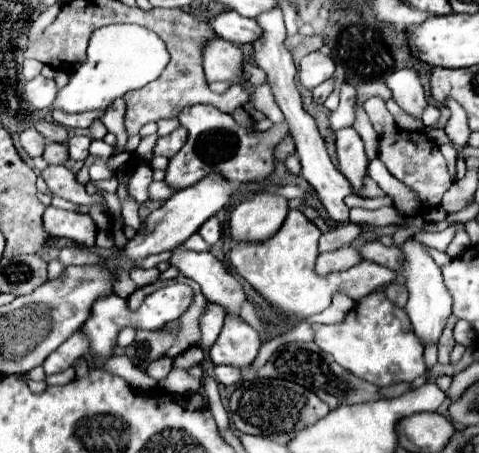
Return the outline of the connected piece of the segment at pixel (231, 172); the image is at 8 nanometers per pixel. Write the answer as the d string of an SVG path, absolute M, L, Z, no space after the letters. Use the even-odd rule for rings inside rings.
M210 105L186 107L178 115L178 119L188 129L188 141L170 159L164 179L164 183L176 191L188 187L190 183L196 183L198 179L202 179L202 175L210 175L214 171L224 173L226 179L234 183L252 183L266 179L274 171L274 147L288 133L286 121L280 125L272 125L264 133L254 129L246 131L232 119L232 115L222 113Z

